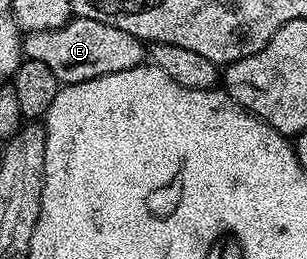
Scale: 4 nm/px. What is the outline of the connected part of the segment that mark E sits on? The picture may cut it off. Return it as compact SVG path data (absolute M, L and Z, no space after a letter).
M80 17L70 18L59 29L28 32L22 38L21 50L25 59L47 65L61 85L107 77L107 73L123 73L123 69L142 66L147 59L146 44L131 33L123 33L123 29L115 29L115 25L103 25L103 21Z

